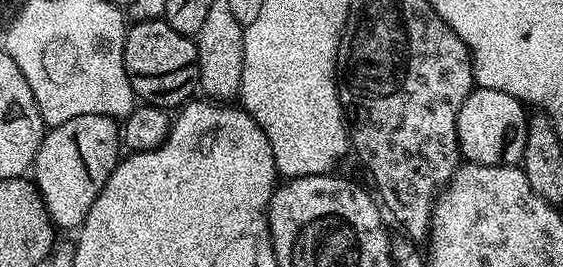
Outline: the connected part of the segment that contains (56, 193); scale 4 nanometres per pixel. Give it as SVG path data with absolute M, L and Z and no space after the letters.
M102 114L91 116L75 116L75 120L67 120L63 124L52 127L41 142L39 152L35 156L31 167L31 178L35 183L41 198L45 201L47 212L51 216L54 227L76 231L85 222L91 204L103 192L111 172L117 167L119 161L119 126L114 119Z

